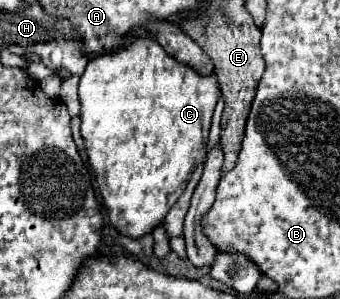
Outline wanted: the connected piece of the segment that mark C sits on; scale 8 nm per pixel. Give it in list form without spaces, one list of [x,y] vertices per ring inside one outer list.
[[[133,39],[131,45],[119,49],[119,51],[113,51],[113,53],[105,53],[105,55],[99,55],[95,59],[91,59],[88,62],[84,73],[80,77],[78,96],[81,103],[81,109],[79,117],[81,119],[81,137],[85,141],[85,151],[87,151],[87,157],[89,157],[89,165],[95,173],[95,179],[97,179],[97,185],[99,185],[99,195],[101,195],[101,201],[109,213],[109,221],[111,221],[111,227],[117,229],[119,235],[127,235],[127,237],[143,237],[147,233],[151,233],[155,227],[163,225],[165,221],[165,215],[169,213],[169,209],[175,205],[175,201],[179,199],[179,195],[185,191],[195,167],[205,159],[207,155],[207,131],[211,127],[211,117],[213,117],[213,109],[215,109],[215,103],[219,99],[219,85],[217,85],[217,77],[215,75],[209,75],[209,77],[199,77],[189,65],[181,65],[177,63],[173,57],[169,57],[161,45],[157,45],[153,39]]]

